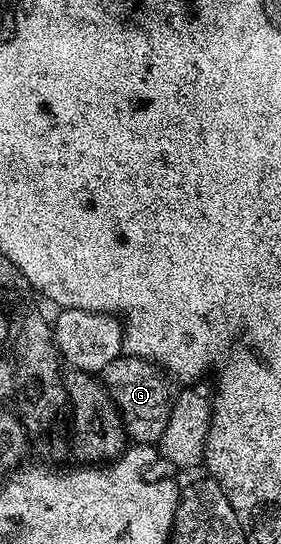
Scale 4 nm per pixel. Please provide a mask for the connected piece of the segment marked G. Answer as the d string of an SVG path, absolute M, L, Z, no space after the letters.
M121 355L115 357L110 363L106 363L102 380L104 389L111 395L113 403L118 407L127 440L142 445L159 442L162 431L166 429L166 419L170 419L172 410L170 393L168 397L169 382L165 374L151 361Z

